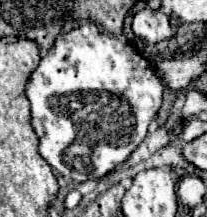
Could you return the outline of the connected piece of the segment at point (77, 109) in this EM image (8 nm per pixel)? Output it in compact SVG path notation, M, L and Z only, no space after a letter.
M85 22L57 38L55 46L41 58L41 64L31 74L25 92L31 102L31 124L39 136L39 154L55 172L73 182L99 180L123 164L143 142L163 100L163 84L153 64L139 56L133 46L99 32L93 22Z

